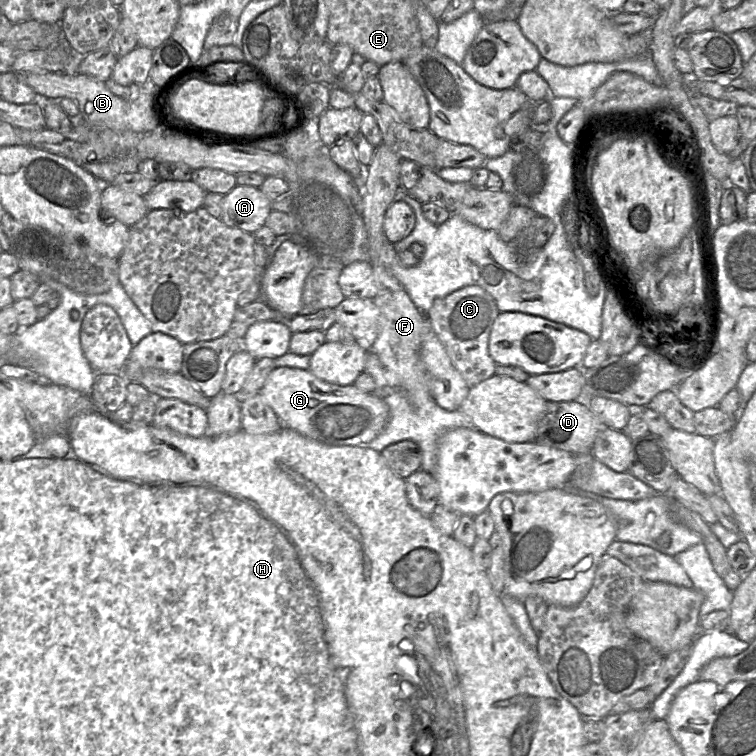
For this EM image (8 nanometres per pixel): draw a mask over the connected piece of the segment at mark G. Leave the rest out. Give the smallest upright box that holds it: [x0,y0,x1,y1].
[259,367,389,445]

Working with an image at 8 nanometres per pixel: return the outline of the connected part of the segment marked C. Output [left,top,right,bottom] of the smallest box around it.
[426,286,499,387]

